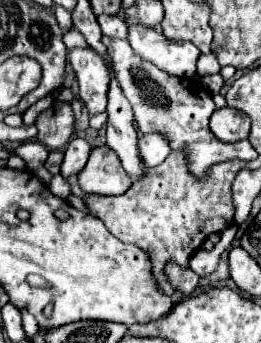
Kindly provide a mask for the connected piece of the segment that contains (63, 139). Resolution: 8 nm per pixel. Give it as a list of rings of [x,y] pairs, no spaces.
[[[53,103],[37,119],[37,129],[39,129],[37,139],[47,149],[65,149],[65,145],[73,135],[73,121],[75,117],[73,117],[71,105]]]

